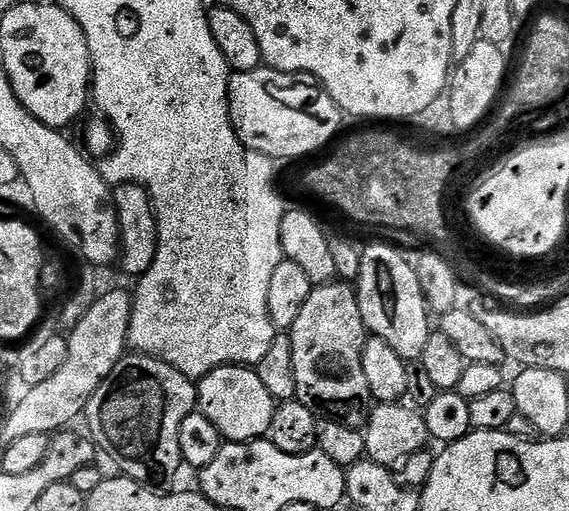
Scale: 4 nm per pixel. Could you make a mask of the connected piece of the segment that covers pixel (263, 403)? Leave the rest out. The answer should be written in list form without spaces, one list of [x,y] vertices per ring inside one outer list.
[[[247,366],[214,368],[206,377],[196,382],[196,410],[214,428],[218,428],[224,442],[255,442],[263,439],[270,428],[278,403],[266,392],[255,369]]]

